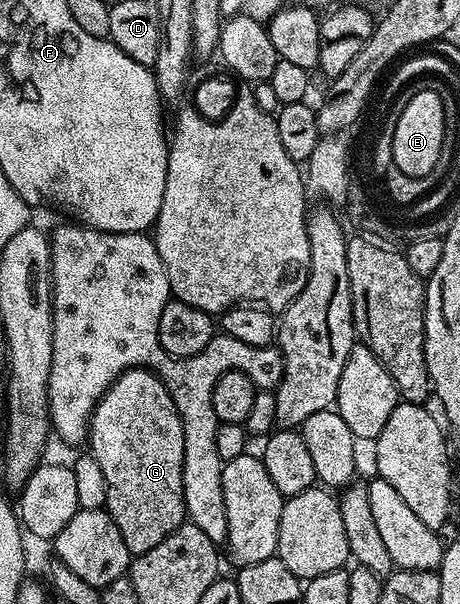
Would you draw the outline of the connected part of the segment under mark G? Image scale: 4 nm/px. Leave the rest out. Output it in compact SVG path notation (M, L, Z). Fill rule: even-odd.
M134 367L120 373L107 387L103 398L95 404L89 428L89 453L105 472L107 486L106 512L117 525L132 556L161 545L169 533L177 530L187 513L183 492L183 462L185 461L185 433L177 413L177 405L154 371Z

